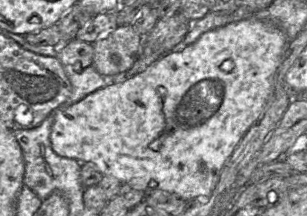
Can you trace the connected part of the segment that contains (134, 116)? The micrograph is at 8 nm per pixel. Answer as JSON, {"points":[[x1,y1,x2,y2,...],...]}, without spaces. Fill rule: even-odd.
{"points":[[256,18,243,19,203,33,194,43,179,52,162,56,144,72,124,81,107,85,70,106,60,106,52,114,54,122,50,133,53,151,65,158,95,166,102,175,113,176,136,190,148,193,153,189,165,190,185,200,210,195,218,183,221,171,244,135,260,118,274,91,274,79,286,51,288,40,284,32,272,23]]}

